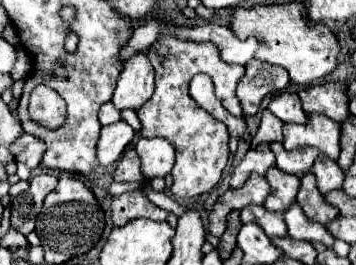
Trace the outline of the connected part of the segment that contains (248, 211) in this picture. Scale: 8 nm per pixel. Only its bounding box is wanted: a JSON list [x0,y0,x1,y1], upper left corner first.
[240,206,286,236]

